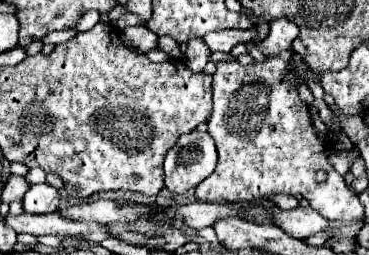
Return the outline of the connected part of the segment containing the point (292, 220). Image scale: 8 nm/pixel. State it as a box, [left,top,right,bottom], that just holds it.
[271,207,331,239]

